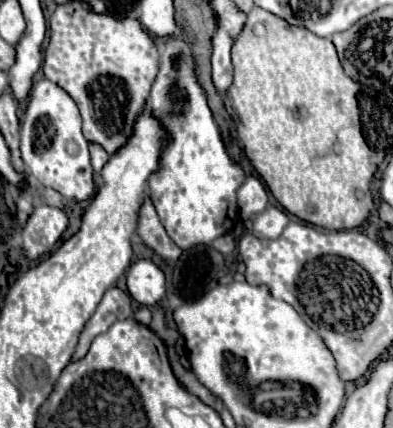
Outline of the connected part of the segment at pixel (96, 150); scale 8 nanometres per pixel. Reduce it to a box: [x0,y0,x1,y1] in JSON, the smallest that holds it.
[89,143,109,173]

